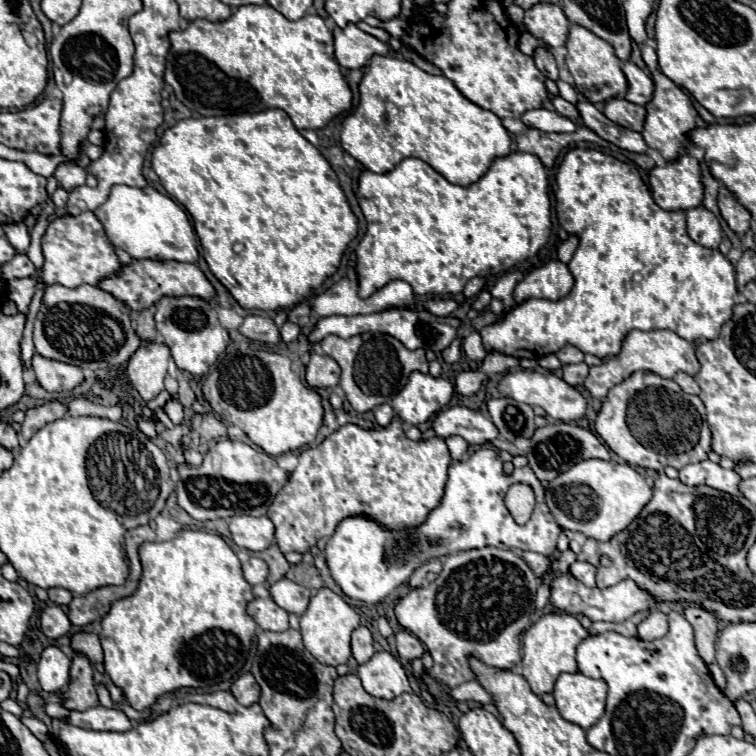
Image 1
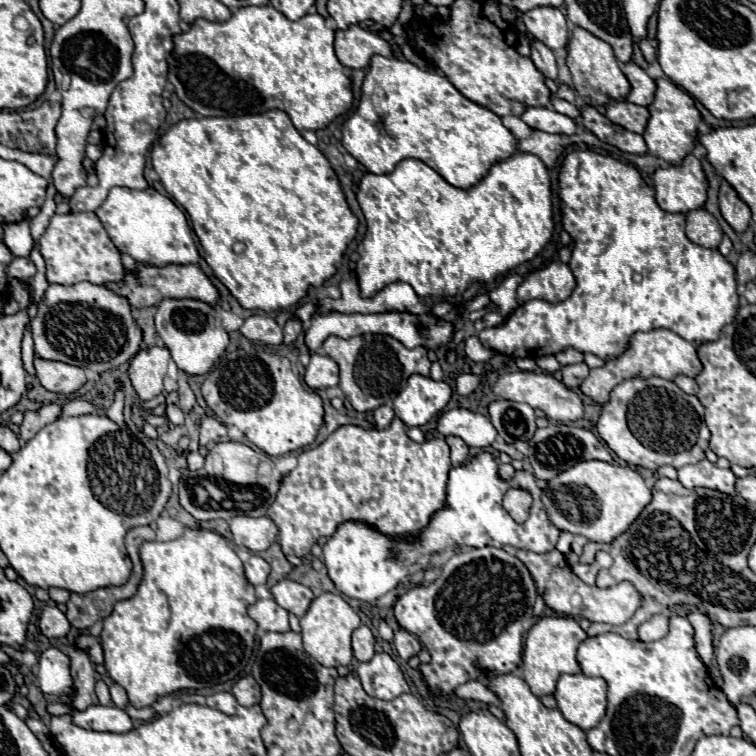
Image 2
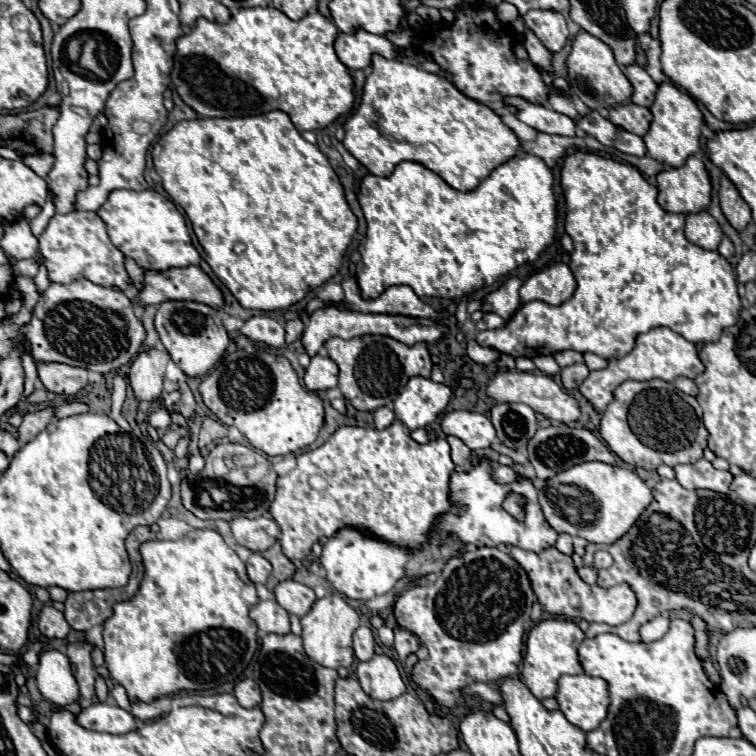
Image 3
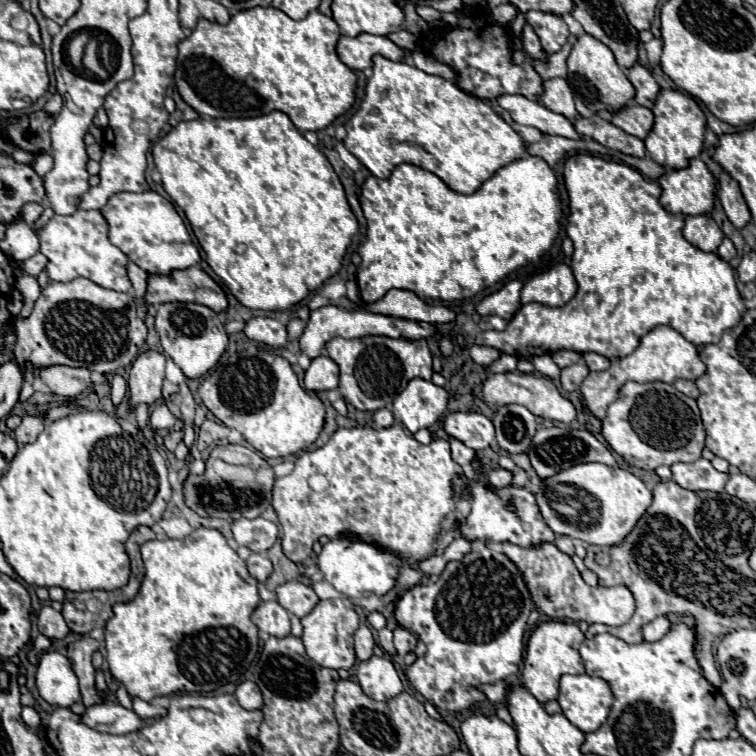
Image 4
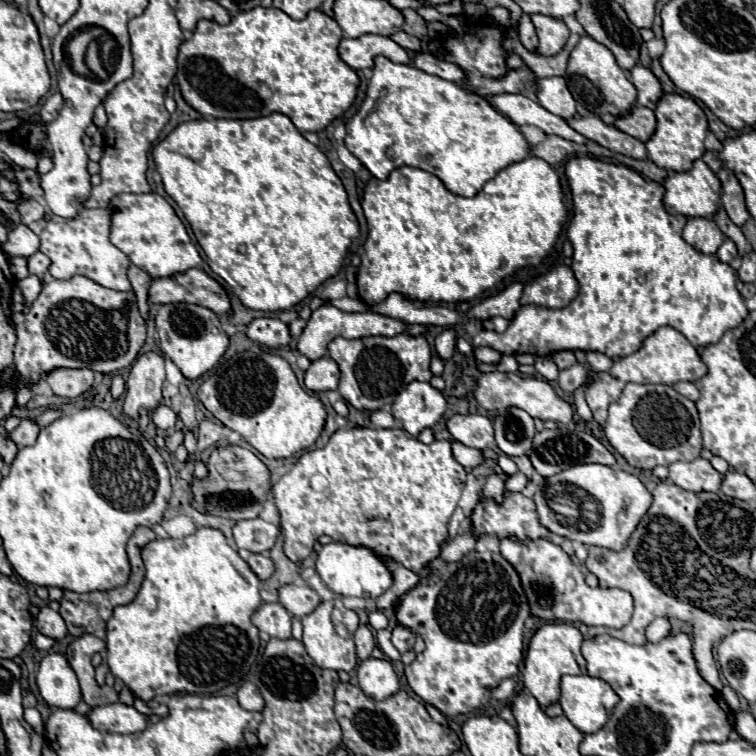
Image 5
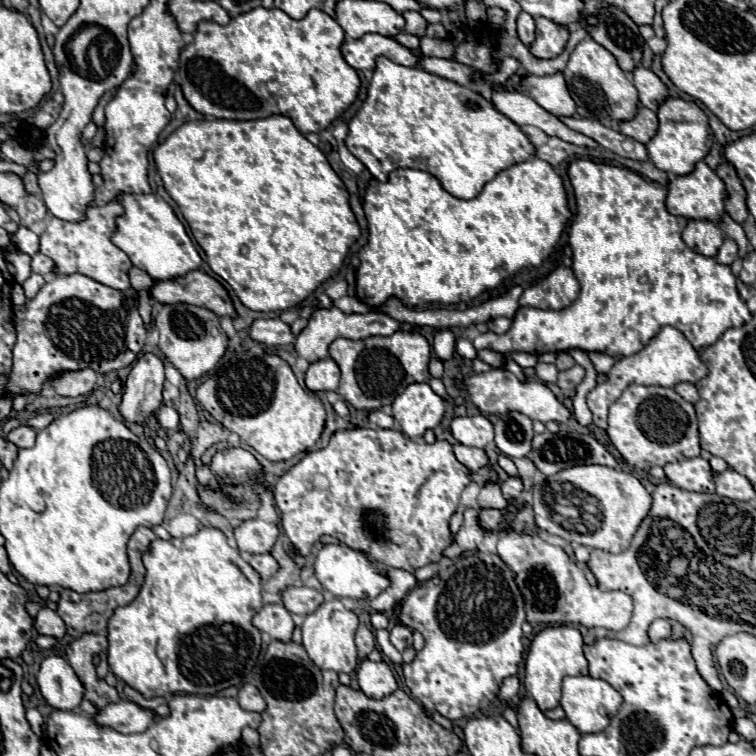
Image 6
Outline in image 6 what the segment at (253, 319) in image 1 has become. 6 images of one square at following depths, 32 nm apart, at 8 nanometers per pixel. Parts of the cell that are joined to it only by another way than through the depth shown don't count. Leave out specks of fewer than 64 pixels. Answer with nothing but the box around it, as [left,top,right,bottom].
[250,318,294,346]

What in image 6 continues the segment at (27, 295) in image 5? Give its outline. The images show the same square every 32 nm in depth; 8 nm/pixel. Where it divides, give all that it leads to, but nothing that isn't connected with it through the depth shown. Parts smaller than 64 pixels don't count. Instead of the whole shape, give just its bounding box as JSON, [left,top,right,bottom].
[20,274,44,300]

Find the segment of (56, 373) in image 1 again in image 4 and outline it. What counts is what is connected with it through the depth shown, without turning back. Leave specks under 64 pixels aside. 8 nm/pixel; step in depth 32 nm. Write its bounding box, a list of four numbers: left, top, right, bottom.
[38,366,90,398]

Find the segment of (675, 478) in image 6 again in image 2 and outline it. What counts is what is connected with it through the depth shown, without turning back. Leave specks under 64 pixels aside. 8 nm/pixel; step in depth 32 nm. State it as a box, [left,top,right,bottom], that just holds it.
[678,460,738,494]

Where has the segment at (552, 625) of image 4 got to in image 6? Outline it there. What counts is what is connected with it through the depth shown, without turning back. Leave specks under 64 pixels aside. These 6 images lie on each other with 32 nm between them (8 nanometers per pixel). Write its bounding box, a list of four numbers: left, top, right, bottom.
[524,624,588,712]

